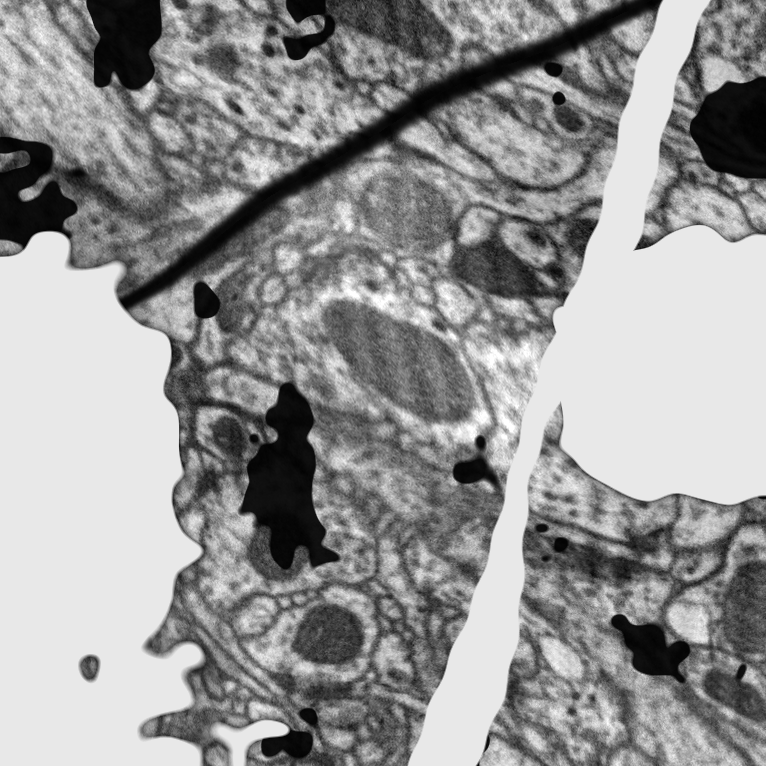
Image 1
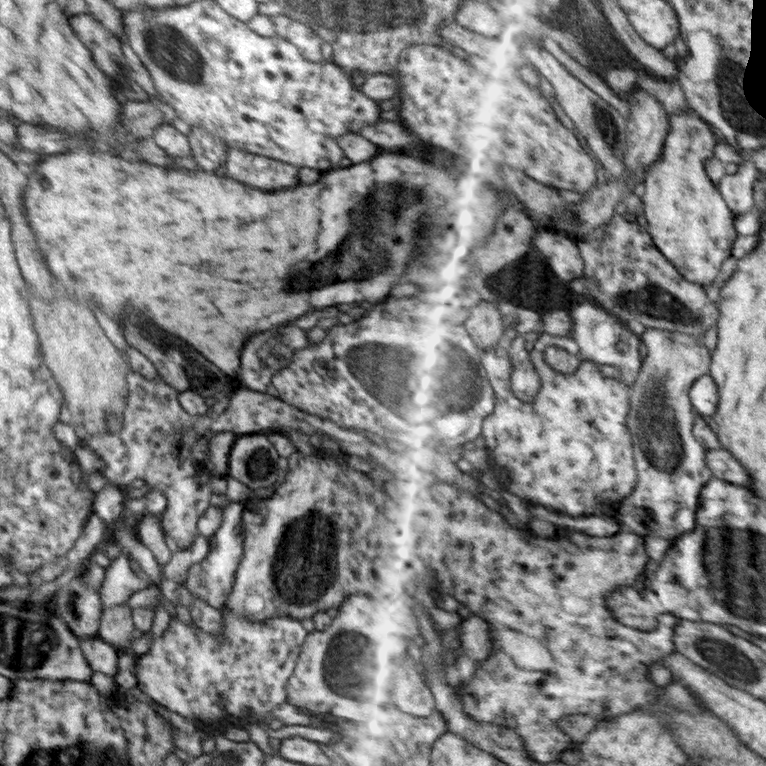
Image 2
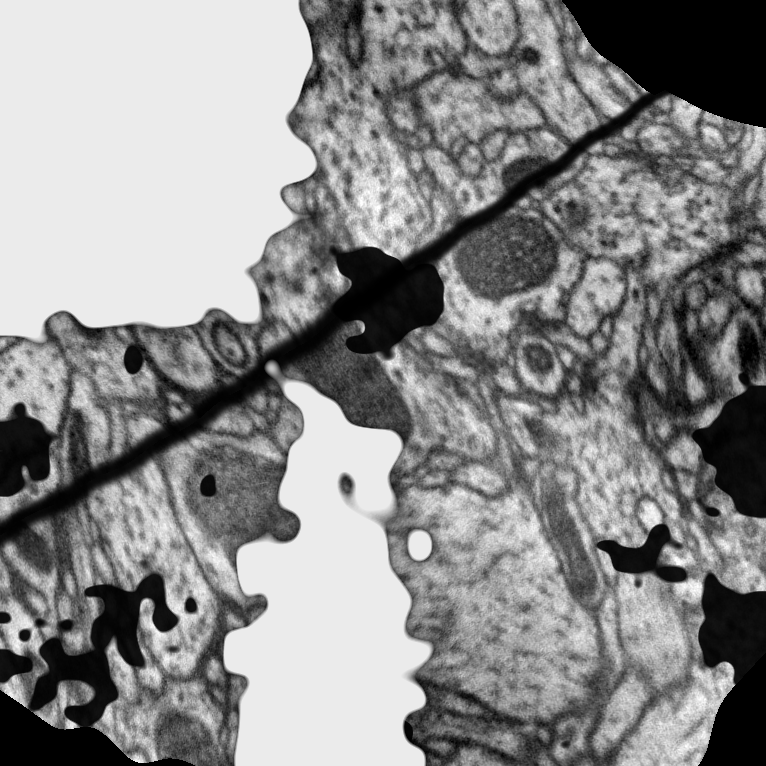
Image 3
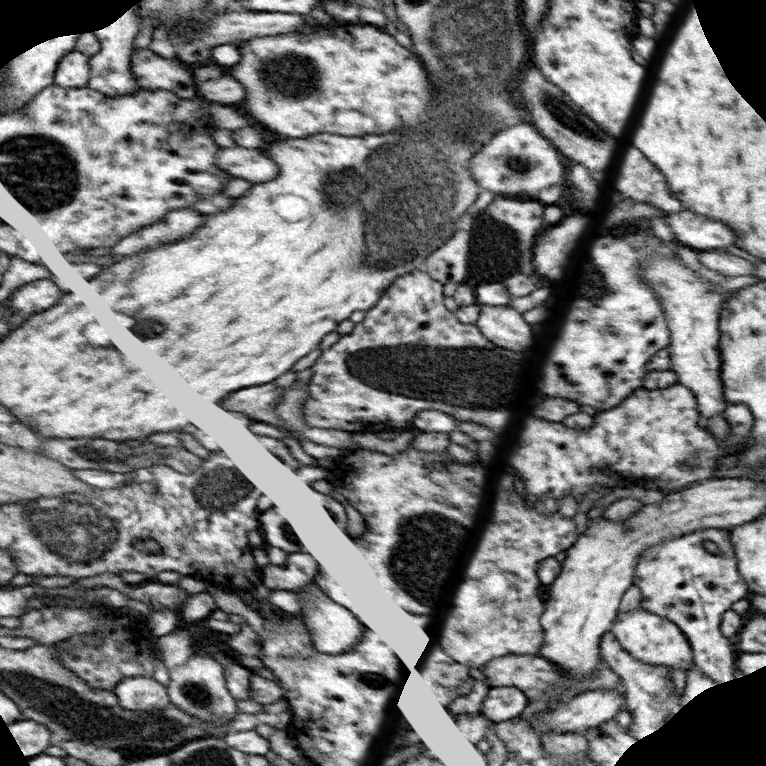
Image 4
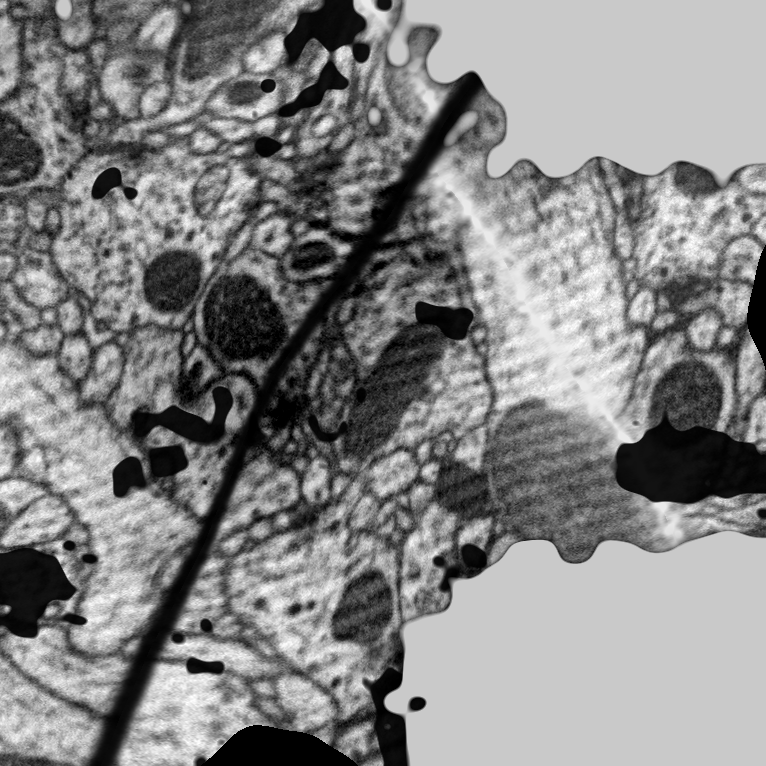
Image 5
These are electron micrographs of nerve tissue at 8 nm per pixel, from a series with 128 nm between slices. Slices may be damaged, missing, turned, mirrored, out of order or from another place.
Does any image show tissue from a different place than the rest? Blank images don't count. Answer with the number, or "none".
none

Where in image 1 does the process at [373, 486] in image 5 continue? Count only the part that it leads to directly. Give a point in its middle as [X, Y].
[454, 304]

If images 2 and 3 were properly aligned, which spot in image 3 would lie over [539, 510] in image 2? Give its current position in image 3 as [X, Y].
[306, 198]

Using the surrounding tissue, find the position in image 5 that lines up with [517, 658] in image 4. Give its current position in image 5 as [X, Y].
[102, 391]

